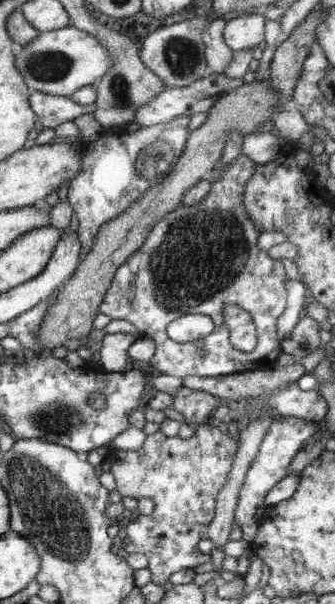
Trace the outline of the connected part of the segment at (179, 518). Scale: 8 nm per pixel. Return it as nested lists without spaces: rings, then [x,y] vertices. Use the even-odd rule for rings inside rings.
[[[202,425],[196,427],[195,434],[192,438],[182,439],[177,437],[169,437],[164,436],[160,433],[160,431],[155,434],[148,435],[145,439],[144,445],[136,451],[130,450],[117,450],[110,449],[108,457],[106,460],[111,465],[111,474],[115,479],[115,489],[122,495],[122,497],[130,497],[133,499],[142,499],[142,498],[150,498],[154,502],[155,508],[152,514],[149,516],[140,515],[136,520],[132,520],[131,523],[126,526],[126,530],[121,542],[121,546],[128,552],[138,552],[138,554],[144,554],[144,556],[148,557],[148,569],[150,569],[152,573],[152,581],[154,584],[158,584],[159,586],[165,585],[170,576],[175,572],[180,570],[188,570],[188,568],[196,568],[196,566],[200,566],[200,564],[204,564],[204,562],[208,562],[211,560],[210,554],[206,554],[206,550],[202,550],[202,539],[207,538],[206,526],[209,527],[211,521],[215,516],[215,503],[218,494],[220,494],[220,489],[223,488],[223,485],[227,482],[228,474],[230,473],[232,467],[233,457],[237,452],[237,438],[231,437],[230,435],[224,435],[221,430],[218,430],[217,427]]]

